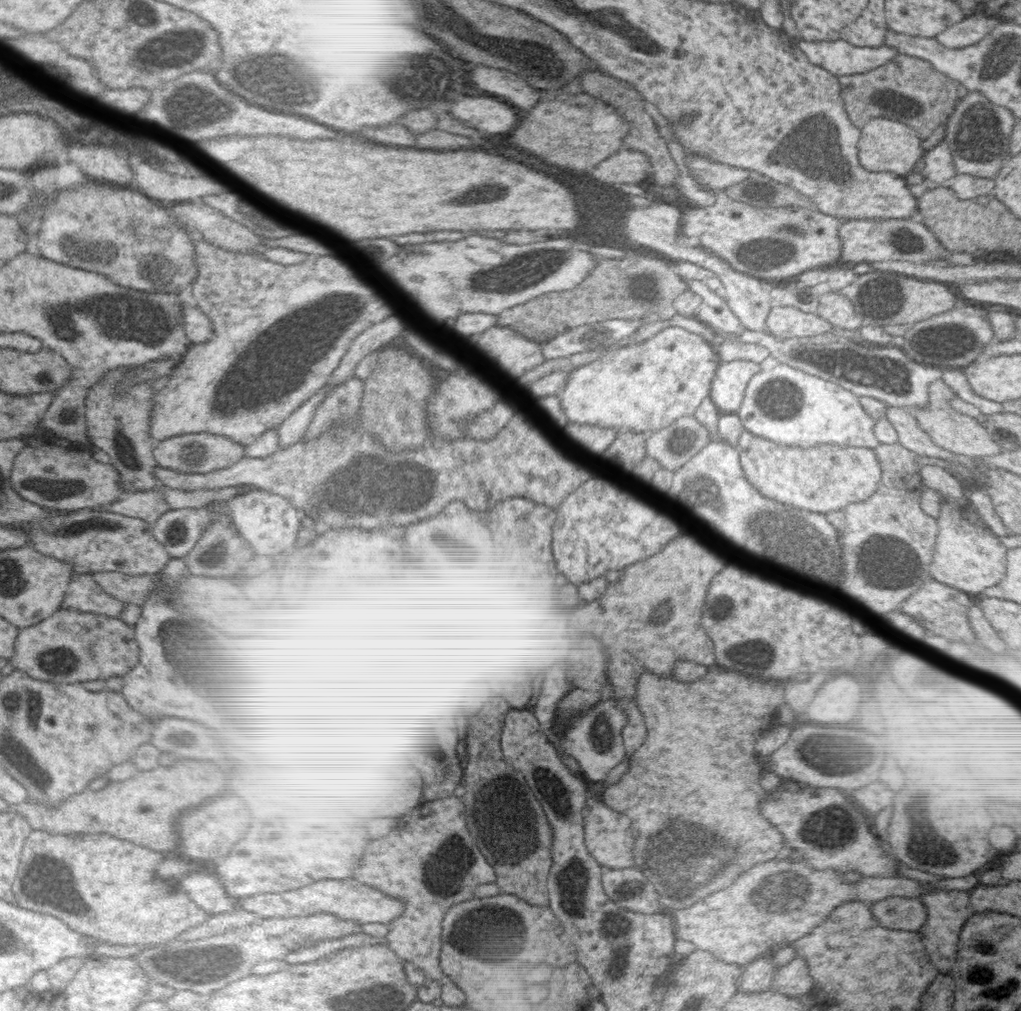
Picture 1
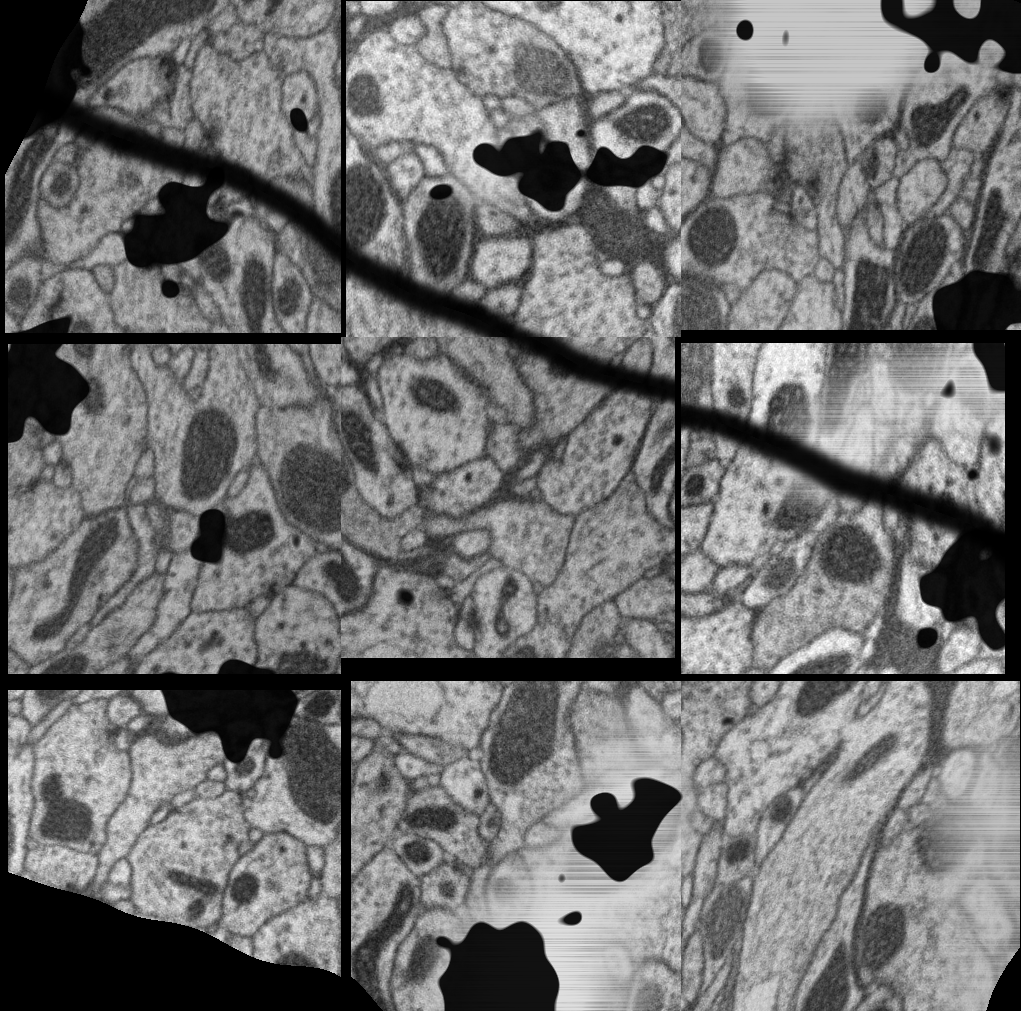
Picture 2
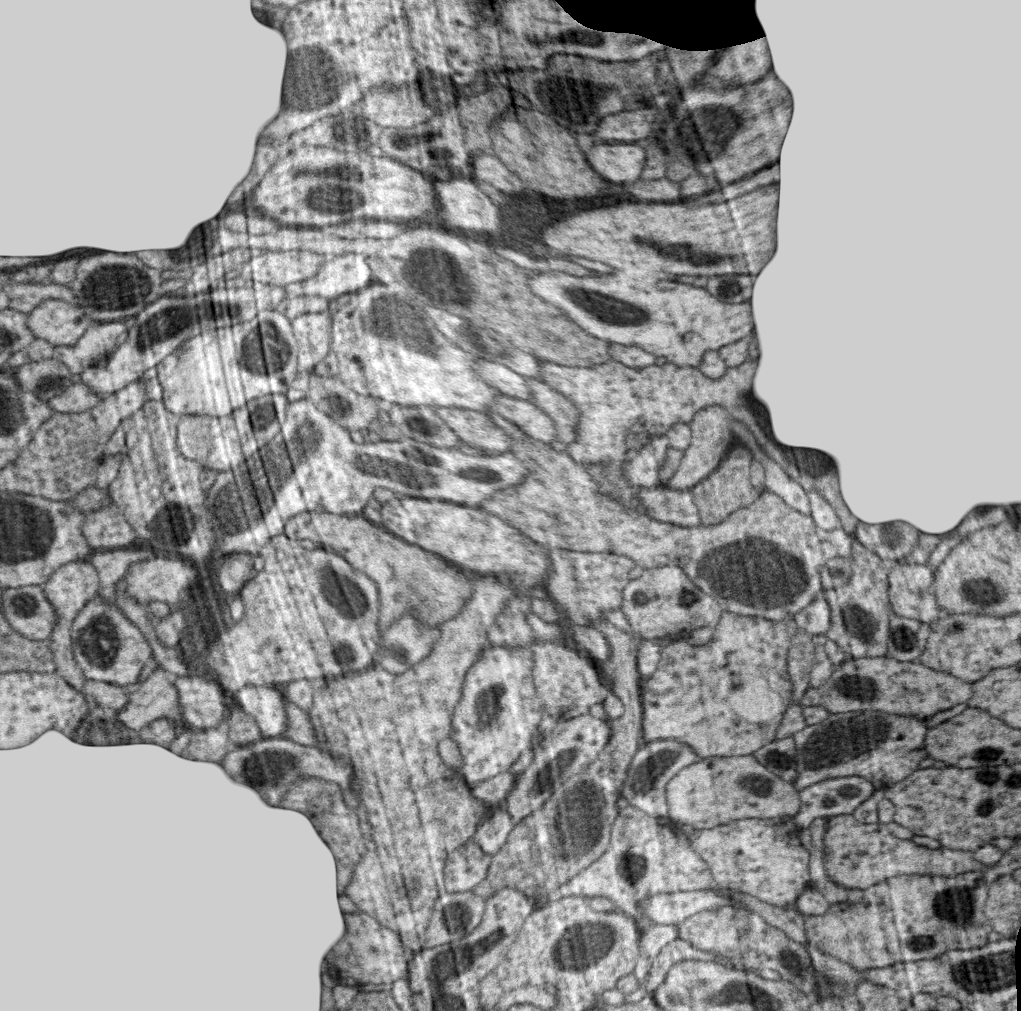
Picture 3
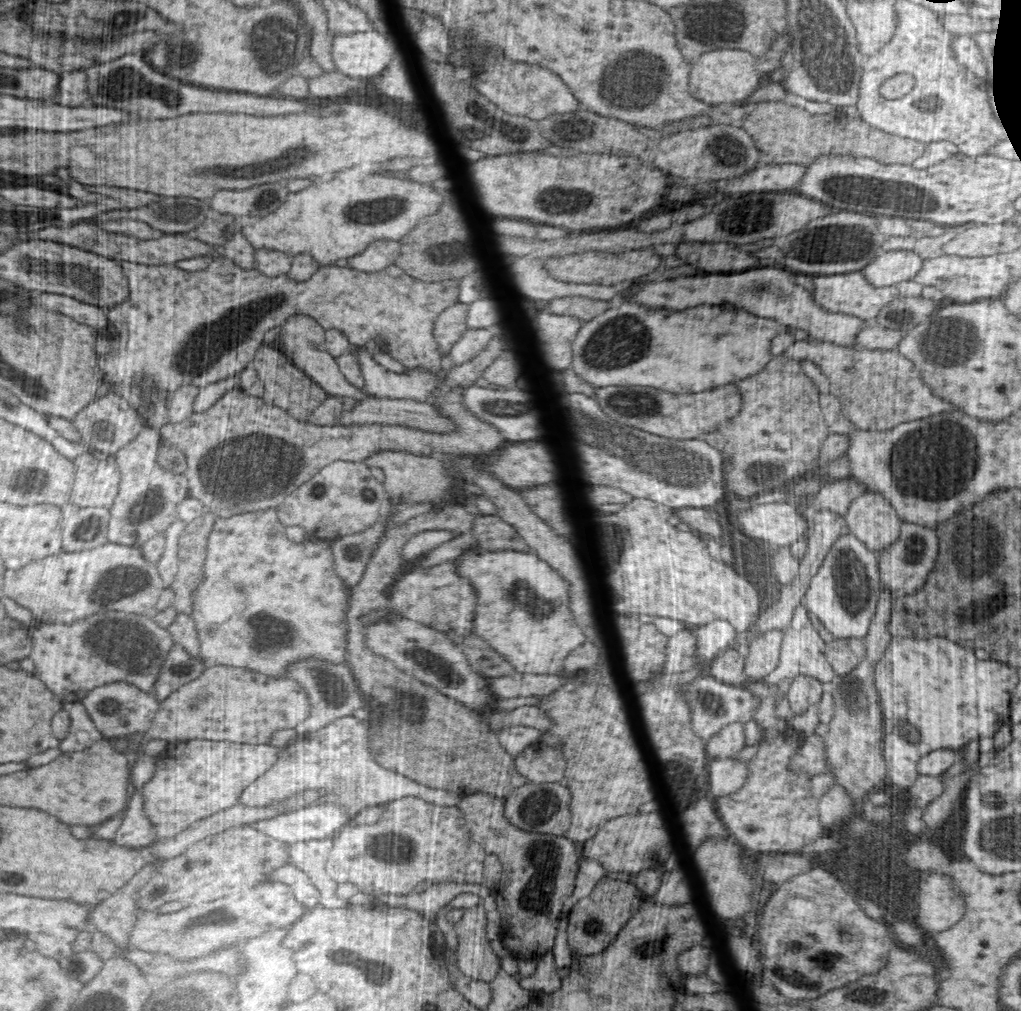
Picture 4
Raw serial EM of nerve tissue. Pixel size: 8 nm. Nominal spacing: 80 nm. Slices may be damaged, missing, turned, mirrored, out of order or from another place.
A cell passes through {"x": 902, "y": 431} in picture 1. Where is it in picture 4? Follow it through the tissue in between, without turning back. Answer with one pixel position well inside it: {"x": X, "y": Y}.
{"x": 877, "y": 389}

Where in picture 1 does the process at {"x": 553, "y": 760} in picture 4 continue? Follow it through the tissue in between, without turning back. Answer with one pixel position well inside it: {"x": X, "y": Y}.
{"x": 607, "y": 835}

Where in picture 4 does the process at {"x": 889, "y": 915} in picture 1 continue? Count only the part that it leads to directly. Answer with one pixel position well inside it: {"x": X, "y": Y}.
{"x": 719, "y": 886}

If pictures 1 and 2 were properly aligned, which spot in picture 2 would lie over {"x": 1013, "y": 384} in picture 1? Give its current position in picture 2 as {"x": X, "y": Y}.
{"x": 918, "y": 180}

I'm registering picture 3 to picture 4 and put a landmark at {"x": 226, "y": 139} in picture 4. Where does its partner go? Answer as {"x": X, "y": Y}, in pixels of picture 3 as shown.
{"x": 765, "y": 217}

